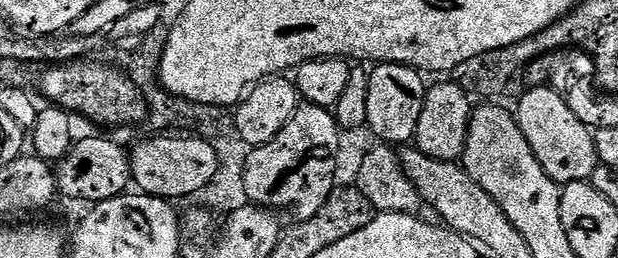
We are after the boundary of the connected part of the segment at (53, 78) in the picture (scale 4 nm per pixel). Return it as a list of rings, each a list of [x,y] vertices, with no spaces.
[[[79,58],[76,62],[61,62],[41,69],[44,71],[40,74],[40,90],[48,97],[47,101],[53,106],[61,106],[73,116],[81,114],[100,126],[136,126],[139,122],[149,121],[145,91],[124,70],[125,75],[116,66],[92,61]]]

